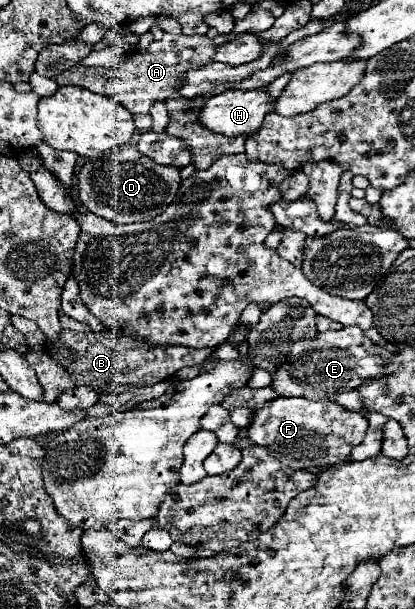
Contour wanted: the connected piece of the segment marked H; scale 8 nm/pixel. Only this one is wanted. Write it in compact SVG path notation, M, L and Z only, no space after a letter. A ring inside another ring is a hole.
M258 88L258 92L242 92L242 90L226 90L218 96L212 96L202 112L198 122L216 134L228 136L228 138L236 138L236 136L252 136L254 132L258 132L258 128L262 126L264 116L268 114L268 108L274 106L274 100L270 100L266 88Z

